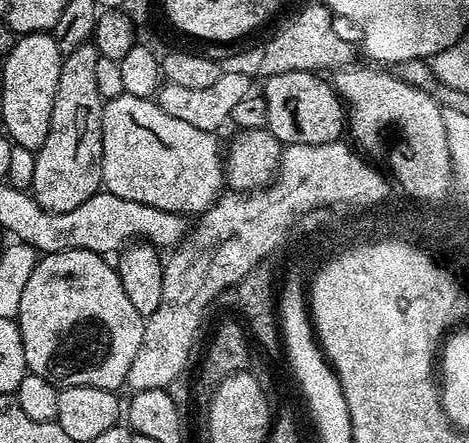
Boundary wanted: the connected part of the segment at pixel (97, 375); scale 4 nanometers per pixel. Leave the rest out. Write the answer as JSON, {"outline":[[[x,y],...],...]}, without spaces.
{"outline":[[[61,250],[40,255],[35,261],[33,274],[29,274],[29,282],[25,291],[21,294],[21,310],[17,317],[21,330],[21,342],[25,346],[25,362],[27,371],[32,376],[45,378],[49,383],[60,389],[72,388],[73,386],[97,386],[98,388],[122,389],[127,382],[129,366],[133,366],[133,358],[137,358],[137,349],[141,347],[143,337],[143,322],[145,317],[139,313],[137,306],[129,302],[129,294],[125,294],[125,286],[121,286],[121,278],[114,267],[106,264],[104,257],[97,252],[89,250]]]}

